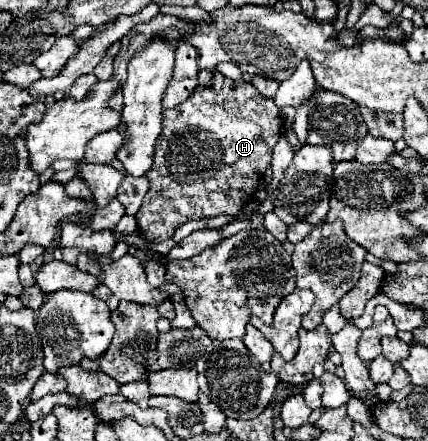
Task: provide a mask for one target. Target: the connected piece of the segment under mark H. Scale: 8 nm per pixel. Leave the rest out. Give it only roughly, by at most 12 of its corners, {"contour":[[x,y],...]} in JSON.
{"contour":[[215,73],[163,113],[137,211],[163,243],[237,215],[283,131],[273,99]]}

